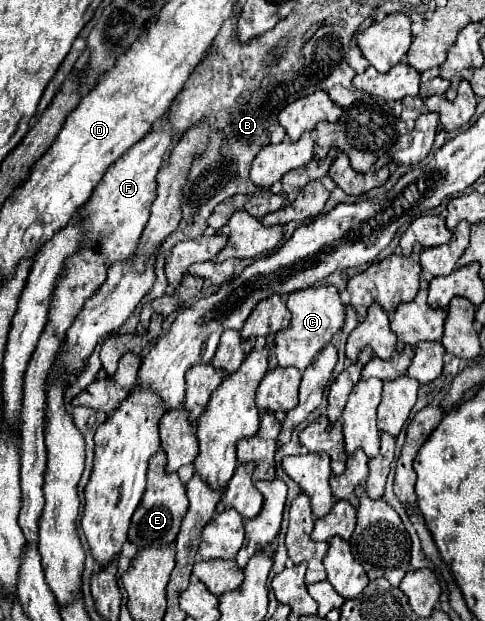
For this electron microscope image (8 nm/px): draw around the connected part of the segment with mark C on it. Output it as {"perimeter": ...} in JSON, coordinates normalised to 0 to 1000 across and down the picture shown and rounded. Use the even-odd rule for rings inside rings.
{"perimeter":[[[676,459],[676,462],[635,462],[623,469],[606,469],[602,475],[594,475],[590,485],[598,504],[602,504],[602,520],[594,530],[581,530],[569,536],[565,546],[565,568],[573,578],[577,591],[610,591],[619,597],[627,597],[639,585],[643,575],[668,562],[685,543],[693,539],[693,533],[709,523],[713,504],[709,504],[709,488],[701,485],[701,472],[693,462]]]}

